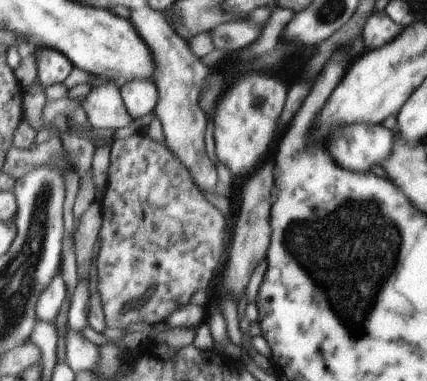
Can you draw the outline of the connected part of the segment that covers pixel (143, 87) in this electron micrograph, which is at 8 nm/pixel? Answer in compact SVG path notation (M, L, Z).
M152 79L132 80L121 84L124 105L133 119L140 120L148 114L155 113L160 100L160 90L156 88L156 84L152 84Z

